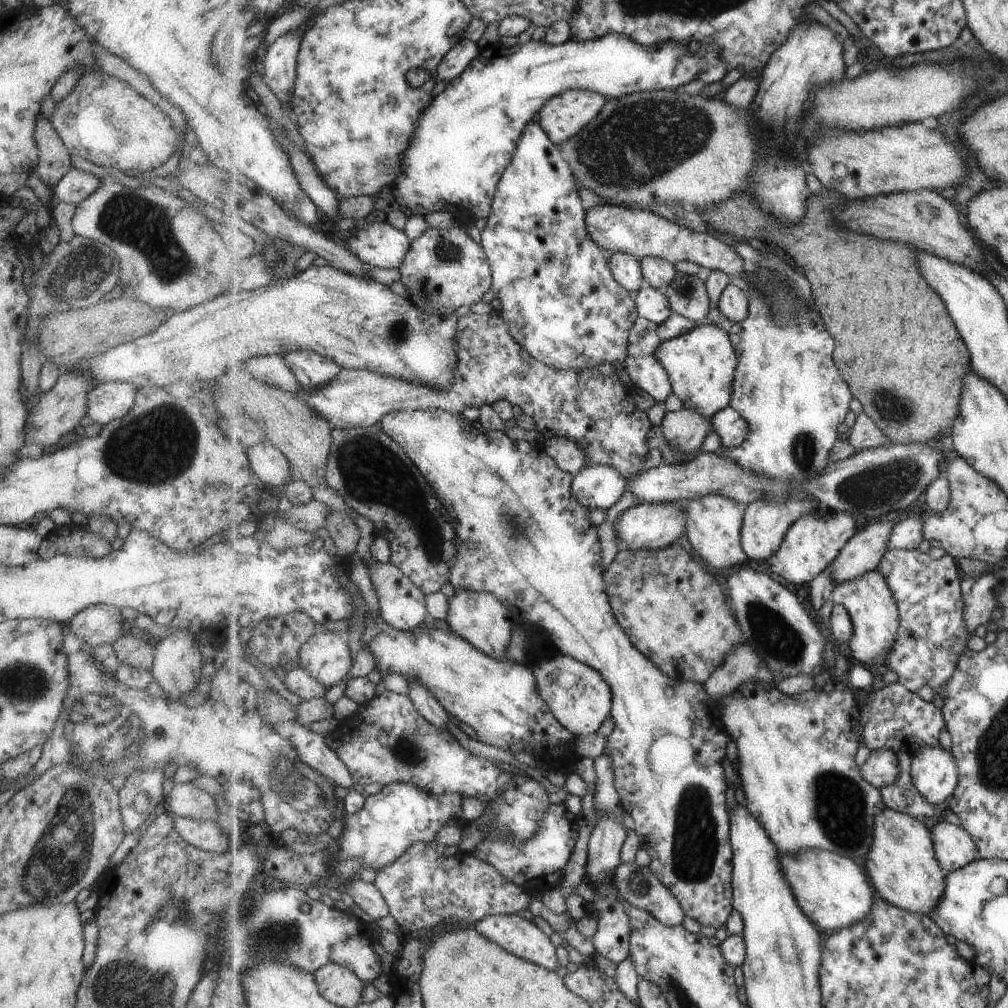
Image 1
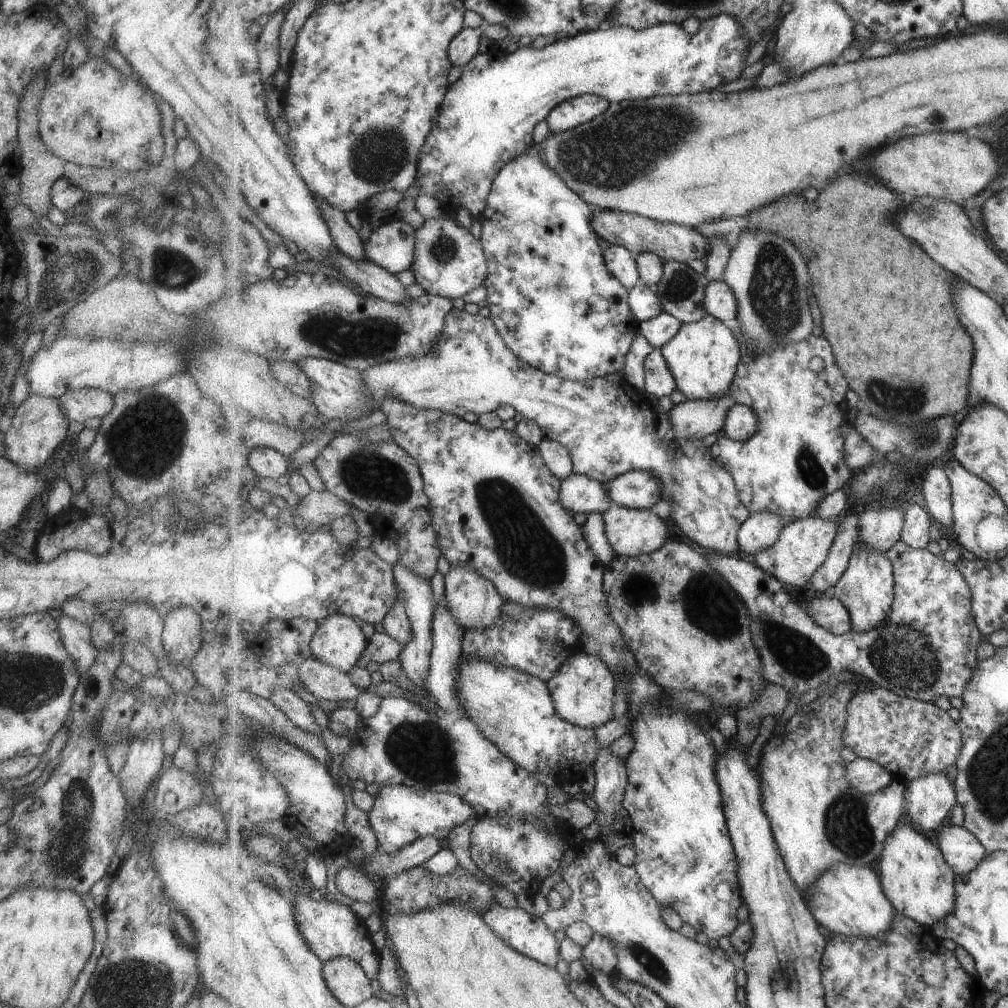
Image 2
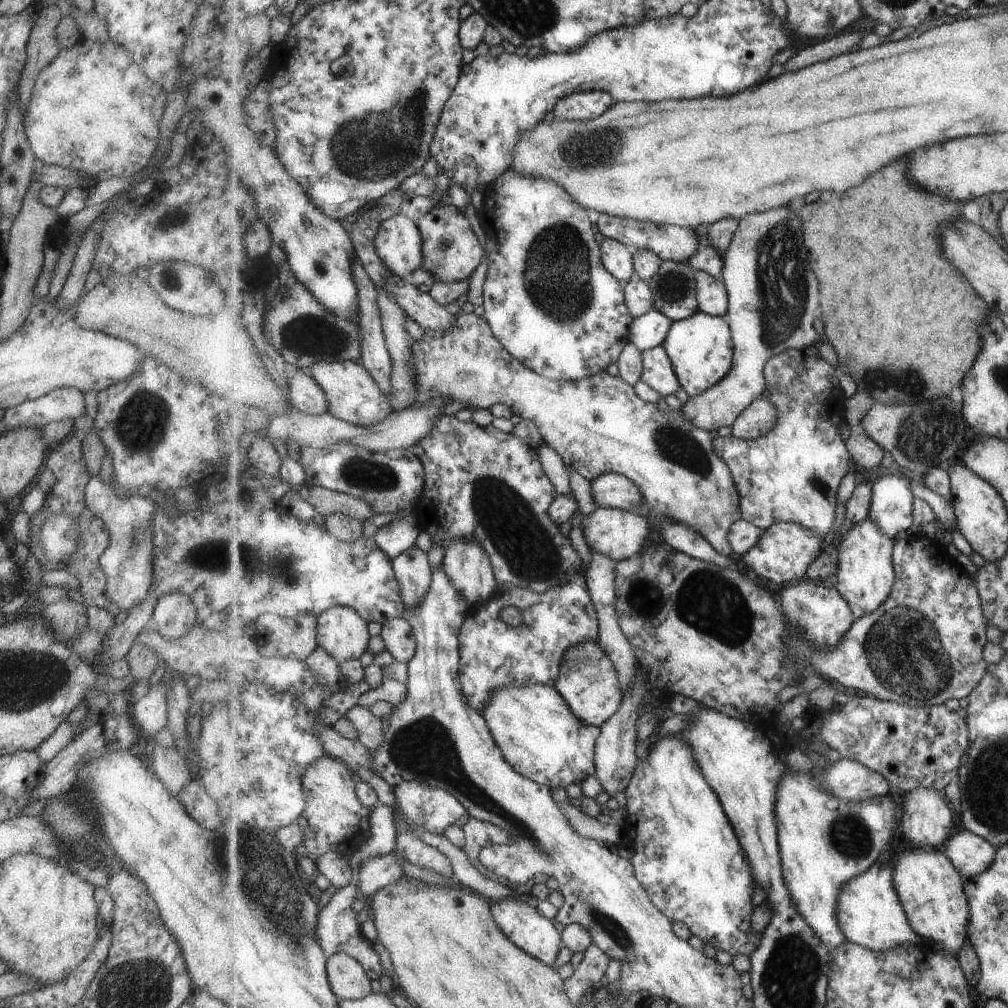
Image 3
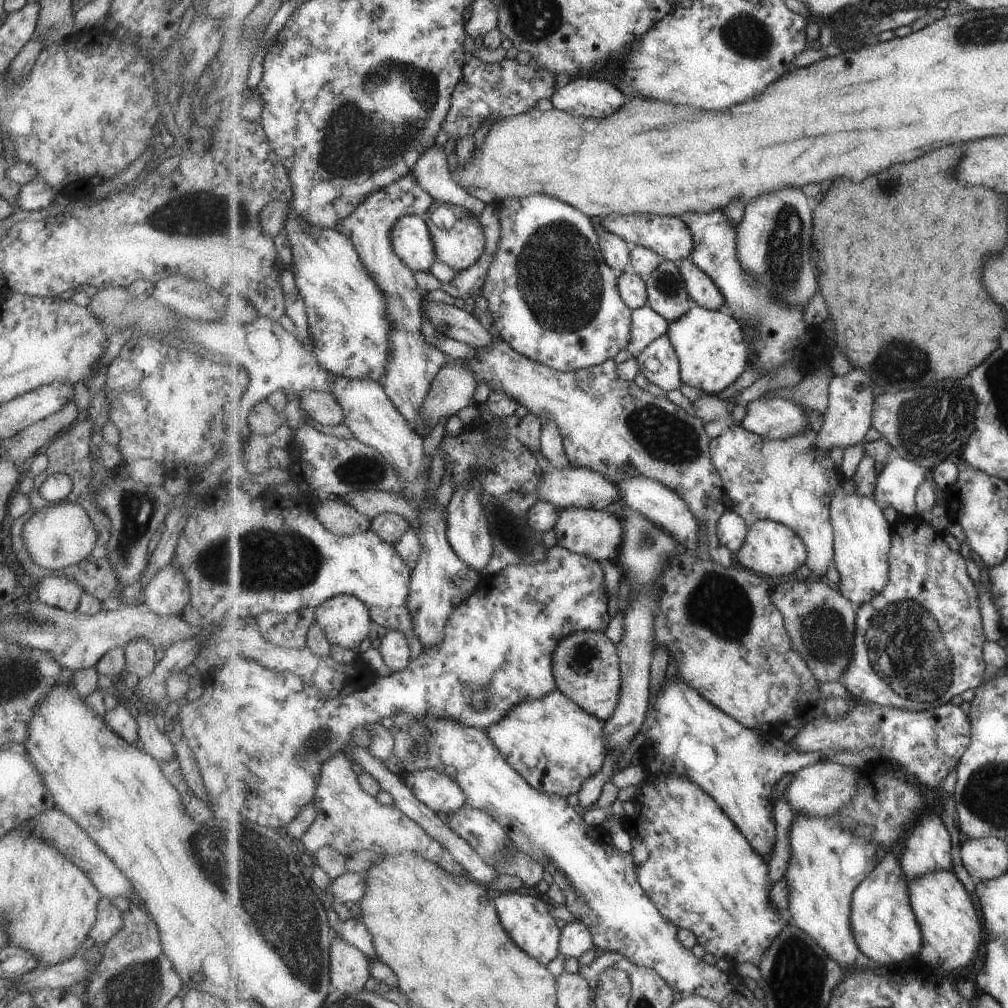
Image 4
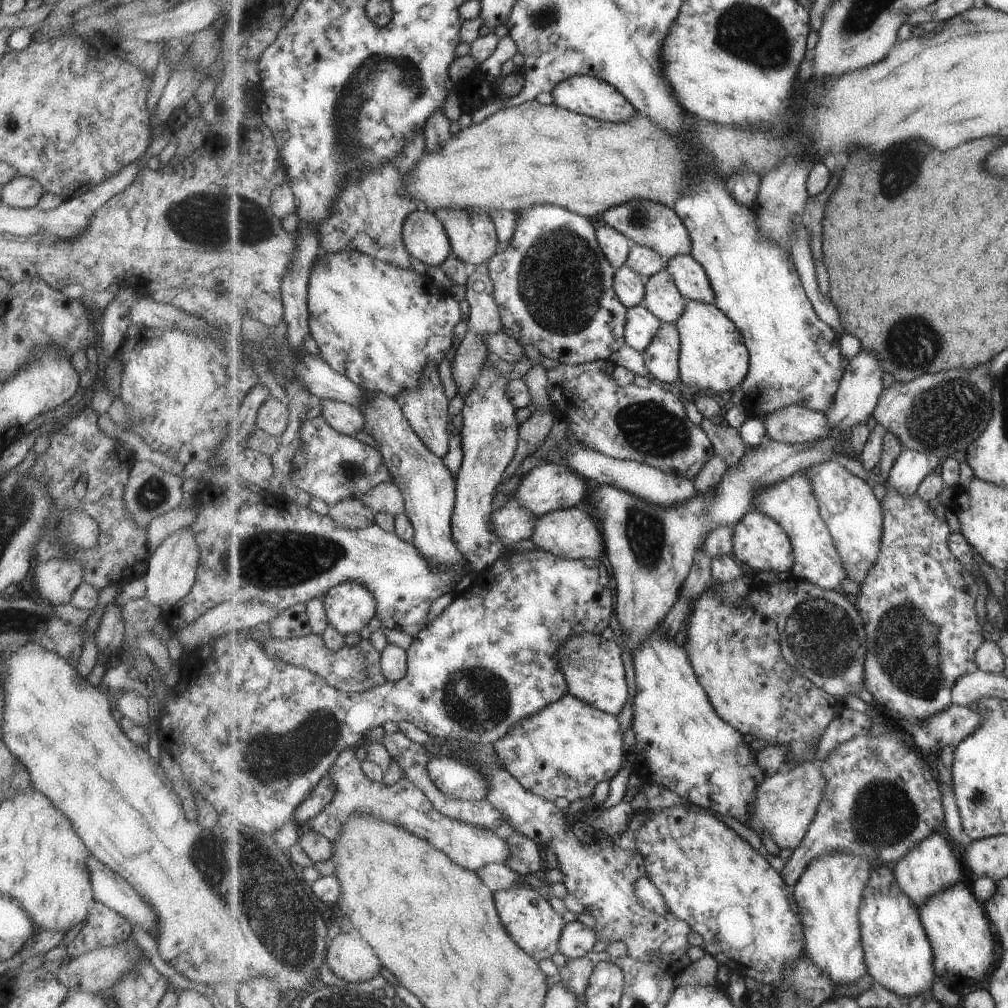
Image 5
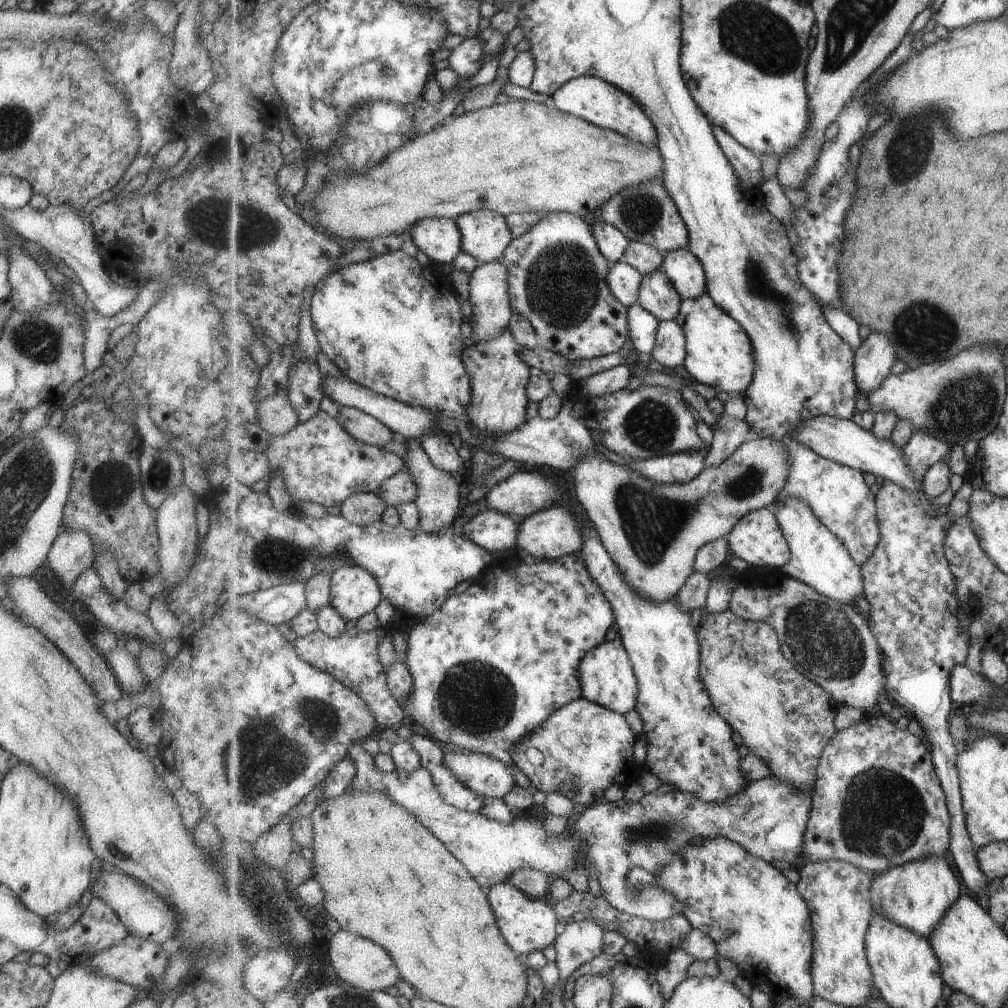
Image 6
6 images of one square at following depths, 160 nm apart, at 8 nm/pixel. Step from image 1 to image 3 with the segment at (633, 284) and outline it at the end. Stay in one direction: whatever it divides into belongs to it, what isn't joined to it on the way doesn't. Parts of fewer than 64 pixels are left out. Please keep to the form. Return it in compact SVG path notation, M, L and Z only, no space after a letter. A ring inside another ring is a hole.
M606 237L601 242L601 246L603 263L615 278L625 283L635 277L632 248Z

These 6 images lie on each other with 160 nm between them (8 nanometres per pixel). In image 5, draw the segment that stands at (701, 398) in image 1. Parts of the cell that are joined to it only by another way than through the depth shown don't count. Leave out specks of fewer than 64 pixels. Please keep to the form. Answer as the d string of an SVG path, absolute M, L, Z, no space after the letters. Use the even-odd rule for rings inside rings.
M689 301L685 314L676 322L681 339L680 380L687 386L701 390L713 390L715 393L730 392L739 386L748 376L750 369L750 350L744 334L739 327L714 303Z

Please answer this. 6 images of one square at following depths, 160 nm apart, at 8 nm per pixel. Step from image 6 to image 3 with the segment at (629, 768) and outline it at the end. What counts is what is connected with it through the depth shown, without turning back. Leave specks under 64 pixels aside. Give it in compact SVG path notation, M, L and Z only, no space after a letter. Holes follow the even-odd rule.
M528 684L504 688L493 694L487 710L483 710L483 716L497 745L503 750L505 760L526 778L555 790L580 785L587 776L596 775L596 743L600 739L601 727L580 720L556 687Z

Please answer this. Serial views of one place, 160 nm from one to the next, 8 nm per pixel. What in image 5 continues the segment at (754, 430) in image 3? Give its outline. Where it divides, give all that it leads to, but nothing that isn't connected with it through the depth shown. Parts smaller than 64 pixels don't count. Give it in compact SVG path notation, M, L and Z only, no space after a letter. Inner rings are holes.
M801 405L786 406L762 418L767 429L767 439L773 441L790 445L813 444L834 435L824 412Z

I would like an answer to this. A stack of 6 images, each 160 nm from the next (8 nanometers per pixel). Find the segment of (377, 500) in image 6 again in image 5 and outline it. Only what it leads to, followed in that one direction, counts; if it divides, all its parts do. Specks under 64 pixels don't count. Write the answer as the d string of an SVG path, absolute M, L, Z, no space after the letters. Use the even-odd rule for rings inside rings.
M351 497L330 505L327 515L333 518L339 526L349 529L364 529L376 523L376 514L361 499Z

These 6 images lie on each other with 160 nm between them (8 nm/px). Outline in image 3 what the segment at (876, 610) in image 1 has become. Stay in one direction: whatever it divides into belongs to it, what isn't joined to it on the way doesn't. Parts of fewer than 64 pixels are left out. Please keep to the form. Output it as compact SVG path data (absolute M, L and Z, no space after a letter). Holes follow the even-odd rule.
M871 516L857 522L847 534L842 536L839 547L837 589L852 607L858 623L865 614L872 614L891 596L897 576L894 568L895 540L881 530L879 522Z

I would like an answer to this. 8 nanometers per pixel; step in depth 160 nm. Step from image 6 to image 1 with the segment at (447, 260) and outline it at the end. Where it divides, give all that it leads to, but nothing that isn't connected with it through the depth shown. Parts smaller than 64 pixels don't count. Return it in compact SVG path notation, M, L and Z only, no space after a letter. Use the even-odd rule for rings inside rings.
M386 220L369 224L360 221L351 230L347 246L370 267L393 270L403 264L412 243L404 230L393 228Z

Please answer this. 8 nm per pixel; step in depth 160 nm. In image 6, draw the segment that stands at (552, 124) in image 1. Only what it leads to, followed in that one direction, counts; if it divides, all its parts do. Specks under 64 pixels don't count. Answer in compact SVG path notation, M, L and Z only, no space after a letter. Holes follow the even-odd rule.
M584 75L561 86L561 89L557 90L557 93L551 98L556 109L579 116L579 118L607 128L607 130L619 132L635 142L639 141L641 144L645 144L645 146L655 144L659 147L660 135L657 134L656 124L649 118L648 112L631 94L614 86L611 82L606 82L595 76Z

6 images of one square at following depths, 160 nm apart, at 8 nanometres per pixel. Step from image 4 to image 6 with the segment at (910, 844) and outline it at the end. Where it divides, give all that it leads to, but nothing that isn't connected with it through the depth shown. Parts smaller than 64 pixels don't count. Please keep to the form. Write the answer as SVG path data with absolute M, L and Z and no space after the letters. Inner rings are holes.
M931 857L907 862L885 873L872 875L869 892L874 912L930 939L933 930L937 930L946 914L961 898L961 884L945 858Z

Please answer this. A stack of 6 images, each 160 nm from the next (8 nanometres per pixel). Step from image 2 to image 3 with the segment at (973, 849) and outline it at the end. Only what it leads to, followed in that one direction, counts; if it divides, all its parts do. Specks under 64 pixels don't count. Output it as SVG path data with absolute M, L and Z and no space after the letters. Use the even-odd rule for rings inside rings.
M963 829L947 842L945 854L961 875L971 879L991 870L997 860L997 850L999 846Z

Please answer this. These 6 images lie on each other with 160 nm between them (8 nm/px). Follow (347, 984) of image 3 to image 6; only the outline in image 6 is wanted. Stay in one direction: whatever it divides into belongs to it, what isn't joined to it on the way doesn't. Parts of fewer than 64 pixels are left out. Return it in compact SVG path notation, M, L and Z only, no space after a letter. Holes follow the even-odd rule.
M340 929L336 934L328 936L327 945L330 964L334 971L340 980L349 982L352 986L359 986L361 990L369 990L372 993L395 986L402 979L401 970L393 956L373 940L348 932L346 929Z

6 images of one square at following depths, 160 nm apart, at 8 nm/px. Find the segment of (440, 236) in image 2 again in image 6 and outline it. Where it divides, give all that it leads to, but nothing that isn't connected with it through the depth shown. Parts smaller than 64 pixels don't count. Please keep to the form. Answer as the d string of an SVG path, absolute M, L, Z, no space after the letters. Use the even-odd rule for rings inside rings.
M477 210L456 218L463 234L463 250L481 263L502 259L505 250L513 242L513 230L509 220L491 210Z

